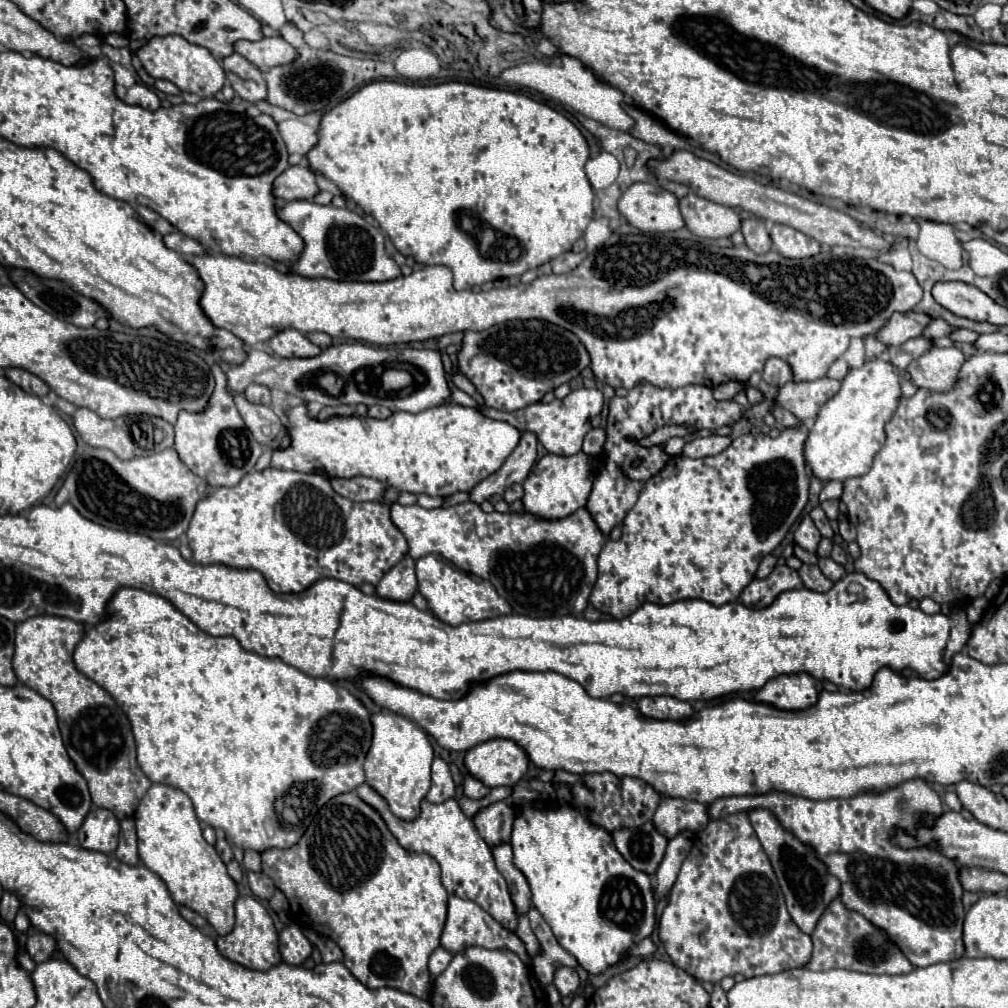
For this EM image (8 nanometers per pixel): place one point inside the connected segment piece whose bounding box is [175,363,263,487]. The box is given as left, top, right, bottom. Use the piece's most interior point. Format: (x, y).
(215, 445)

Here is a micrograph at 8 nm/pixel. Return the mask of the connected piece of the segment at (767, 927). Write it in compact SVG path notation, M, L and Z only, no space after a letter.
M747 813L713 819L695 835L693 849L679 871L669 903L659 919L659 937L673 965L685 969L695 979L711 983L719 983L723 977L733 977L737 973L759 977L801 967L809 961L813 945L811 937L801 933L789 917L775 871L749 823Z

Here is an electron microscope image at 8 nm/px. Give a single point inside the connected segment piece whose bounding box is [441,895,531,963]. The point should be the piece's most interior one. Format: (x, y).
(467, 924)

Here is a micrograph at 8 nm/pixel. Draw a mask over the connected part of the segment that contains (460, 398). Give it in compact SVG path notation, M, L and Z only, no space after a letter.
M449 379L449 387L451 387L451 391L453 391L453 401L455 403L459 403L459 405L465 405L465 407L477 407L477 403L467 395L467 393L463 393L461 389L457 389L453 383L451 383L451 379Z

